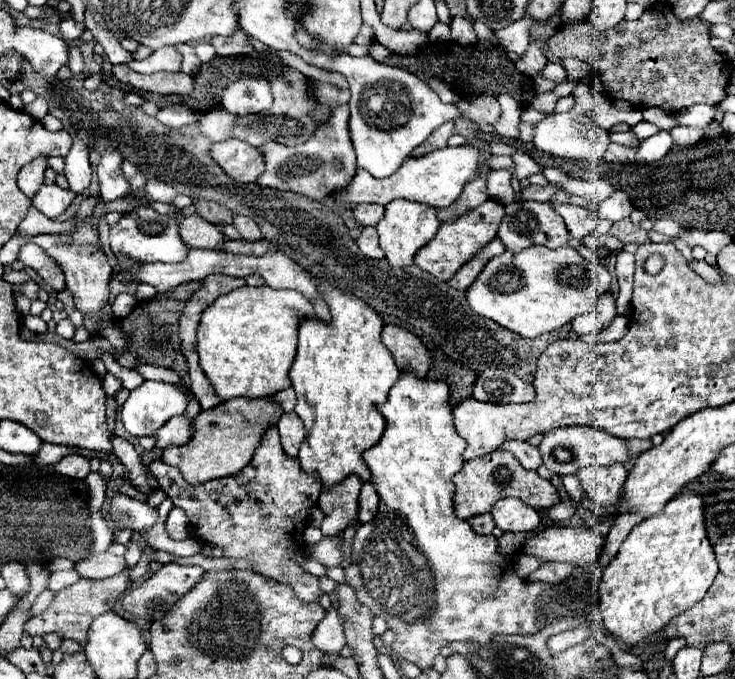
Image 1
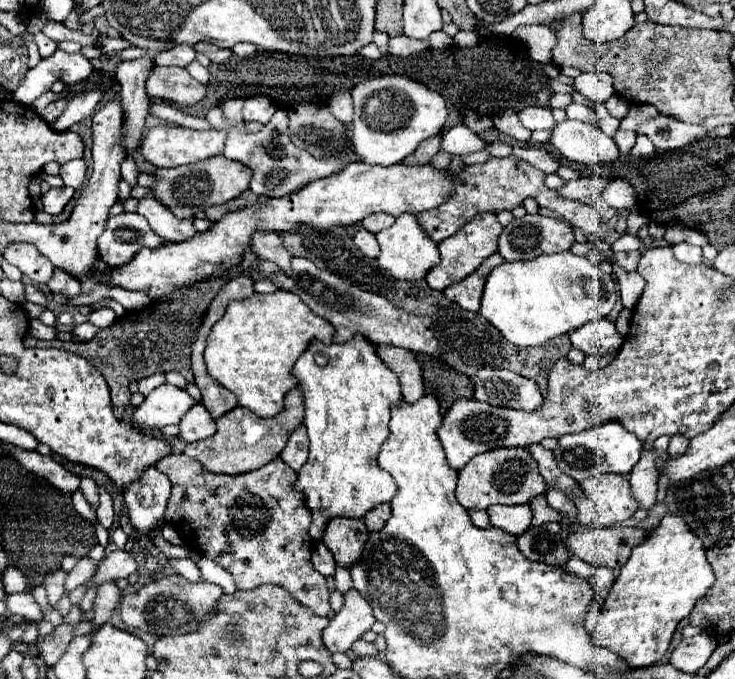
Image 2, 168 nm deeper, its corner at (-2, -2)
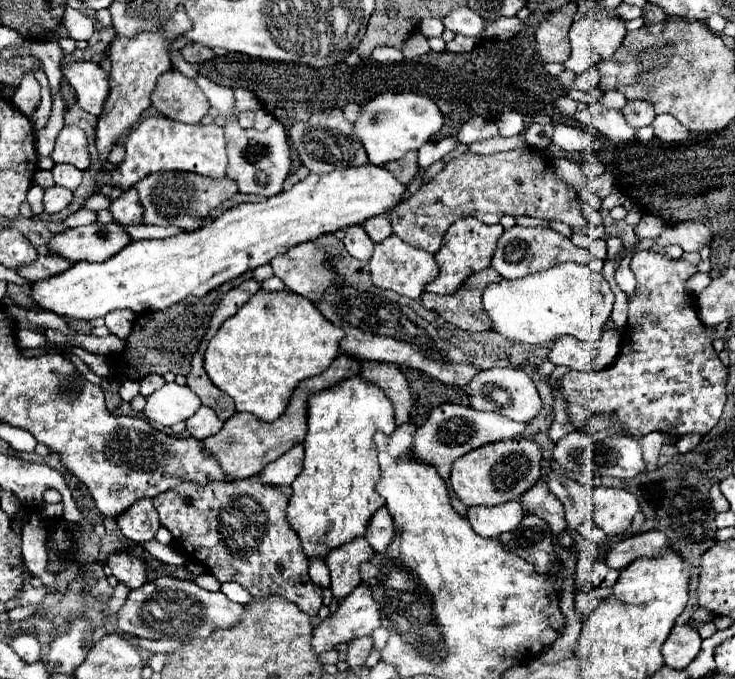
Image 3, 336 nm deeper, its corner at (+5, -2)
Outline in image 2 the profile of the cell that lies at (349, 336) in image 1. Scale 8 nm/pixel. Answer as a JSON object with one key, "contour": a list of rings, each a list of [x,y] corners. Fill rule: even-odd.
{"contour":[[[360,334],[344,344],[310,344],[296,362],[294,376],[304,392],[304,426],[310,438],[310,456],[298,472],[294,490],[302,492],[304,504],[312,514],[310,536],[320,542],[332,516],[364,518],[368,510],[390,504],[396,496],[396,482],[378,468],[376,456],[390,434],[390,408],[402,402],[402,394],[396,374],[384,368],[376,348]],[[316,352],[328,358],[328,366],[316,366]]]}

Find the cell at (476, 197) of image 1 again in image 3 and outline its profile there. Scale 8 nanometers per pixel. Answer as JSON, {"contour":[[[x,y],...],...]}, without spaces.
{"contour":[[[537,148],[509,150],[489,156],[465,152],[453,158],[431,182],[427,182],[419,192],[411,194],[397,210],[391,210],[389,220],[393,232],[407,244],[435,254],[441,246],[441,236],[447,228],[467,216],[473,216],[485,224],[497,224],[501,216],[535,216],[565,222],[571,228],[585,228],[587,220],[579,210],[575,188],[561,182],[549,158],[541,156]]]}

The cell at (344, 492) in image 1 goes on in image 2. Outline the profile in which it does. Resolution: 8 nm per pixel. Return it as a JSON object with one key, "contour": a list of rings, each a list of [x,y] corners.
{"contour":[[[332,518],[324,532],[324,544],[334,554],[338,566],[350,568],[354,566],[364,550],[368,540],[368,530],[362,520],[350,518]]]}

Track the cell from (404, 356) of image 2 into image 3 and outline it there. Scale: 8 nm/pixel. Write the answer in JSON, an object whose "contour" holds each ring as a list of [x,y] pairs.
{"contour":[[[365,360],[365,362],[361,362],[361,376],[365,380],[371,380],[371,382],[379,384],[385,390],[385,394],[393,402],[397,424],[403,424],[403,422],[409,420],[409,412],[411,412],[411,406],[413,406],[413,396],[411,396],[407,376],[399,370],[397,364]]]}

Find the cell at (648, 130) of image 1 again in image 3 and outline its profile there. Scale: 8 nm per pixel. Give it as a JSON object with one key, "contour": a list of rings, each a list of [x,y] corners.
{"contour":[[[601,104],[587,106],[583,112],[577,114],[577,120],[581,120],[583,124],[595,126],[611,142],[627,142],[635,136],[635,130],[627,126],[619,110],[609,110]]]}

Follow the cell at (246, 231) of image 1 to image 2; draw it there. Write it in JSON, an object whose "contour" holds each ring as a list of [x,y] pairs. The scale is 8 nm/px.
{"contour":[[[254,234],[252,248],[260,256],[260,260],[272,260],[284,270],[284,274],[290,274],[290,262],[294,256],[282,246],[282,238],[278,234]]]}

